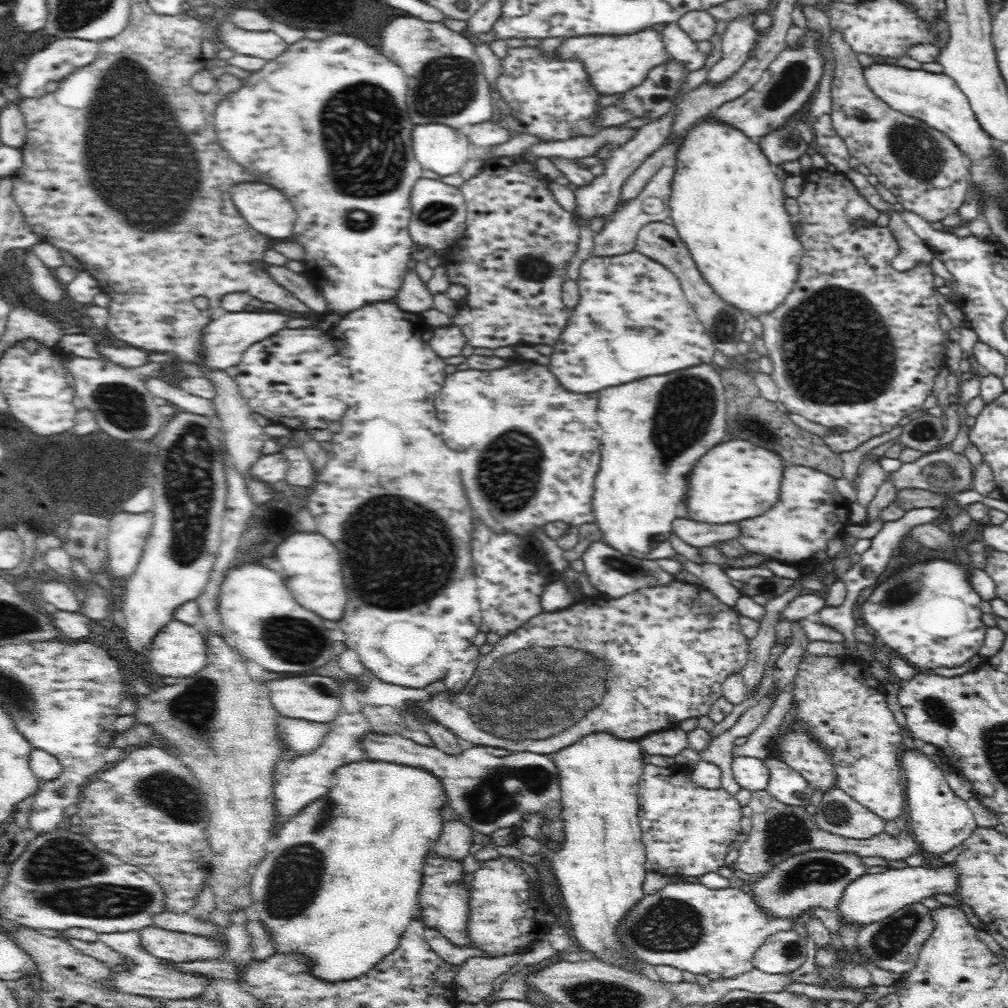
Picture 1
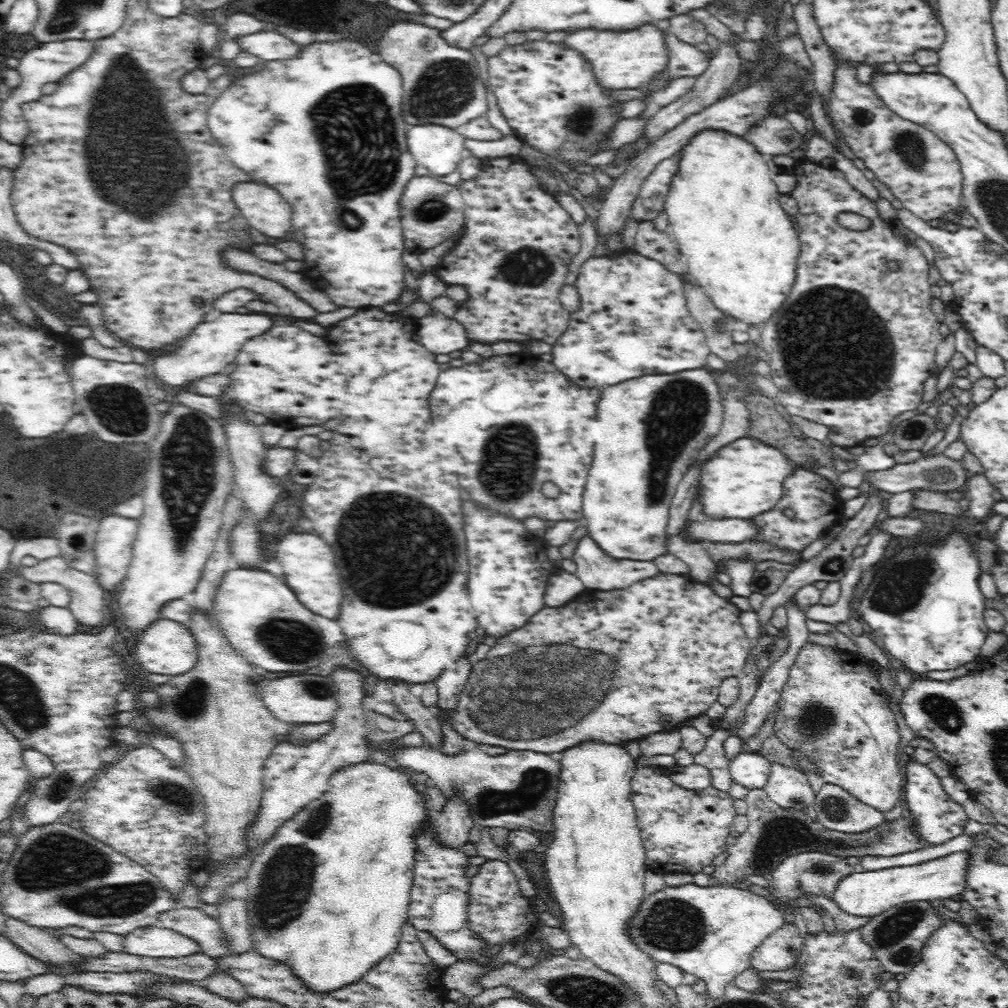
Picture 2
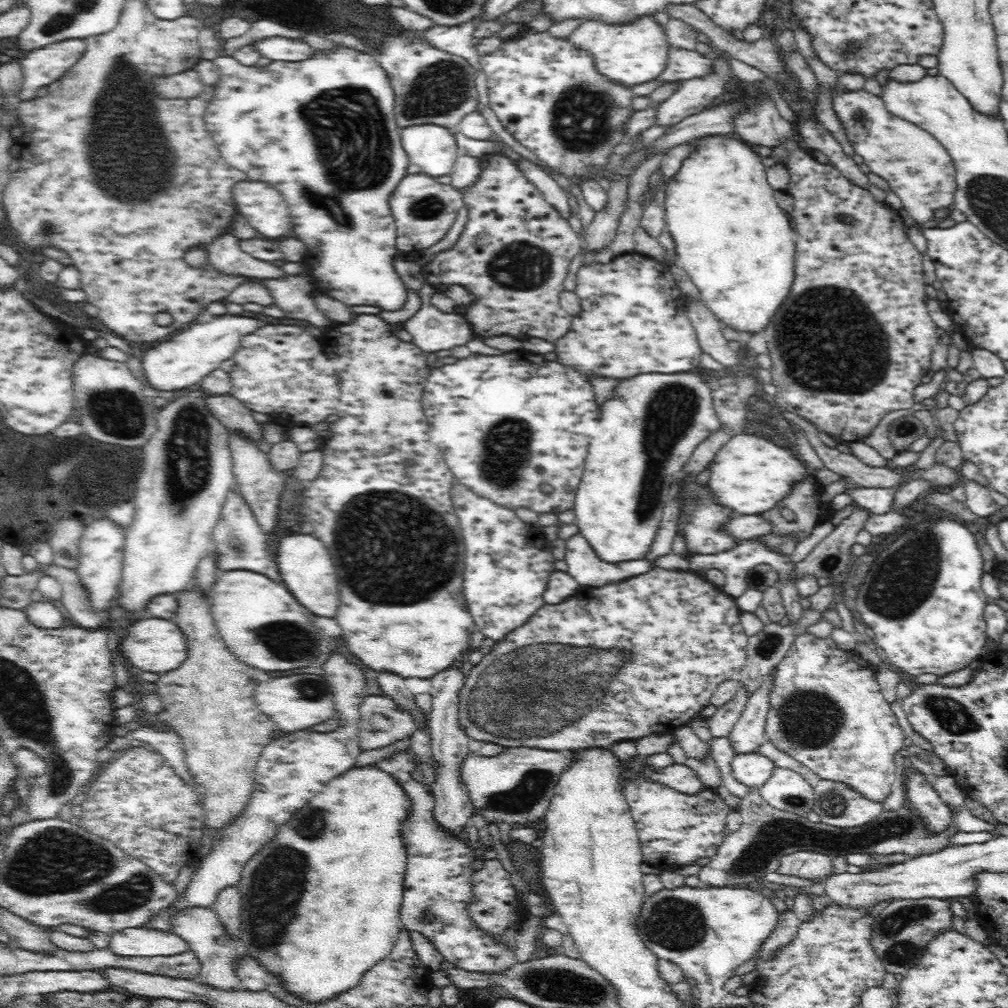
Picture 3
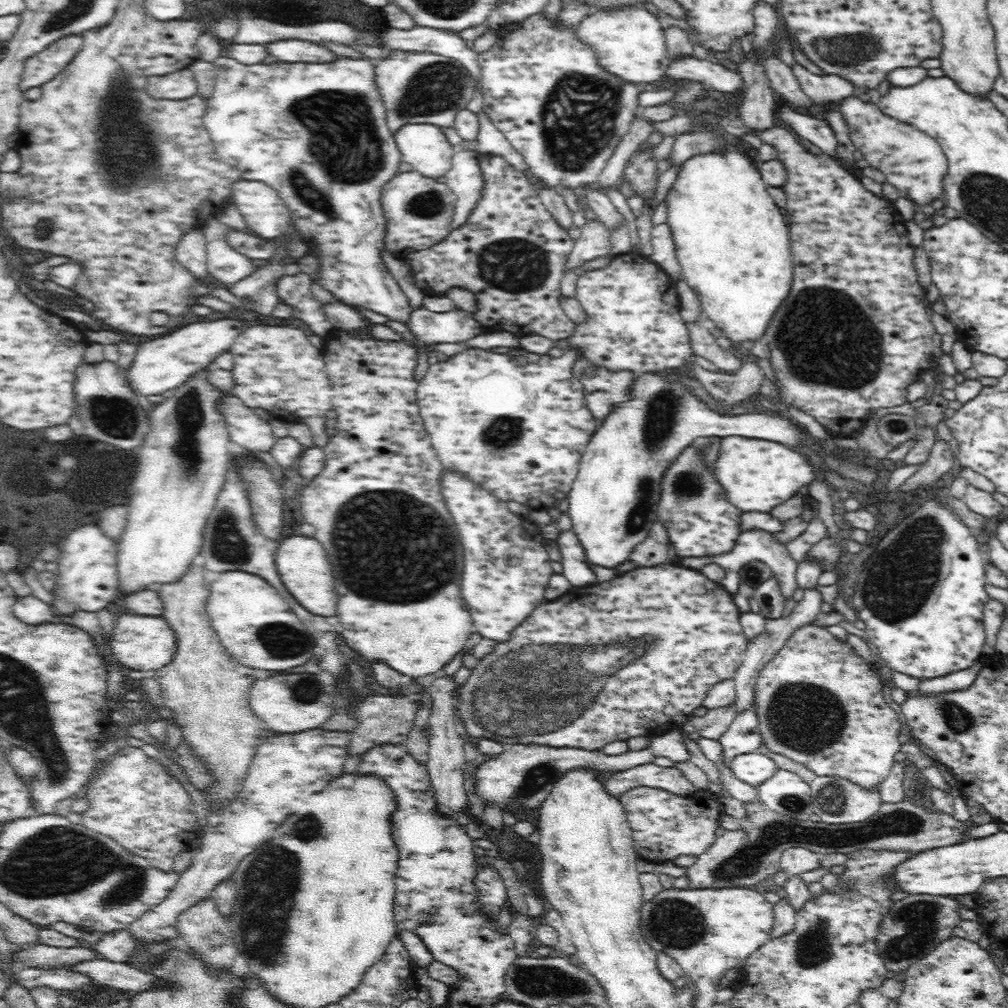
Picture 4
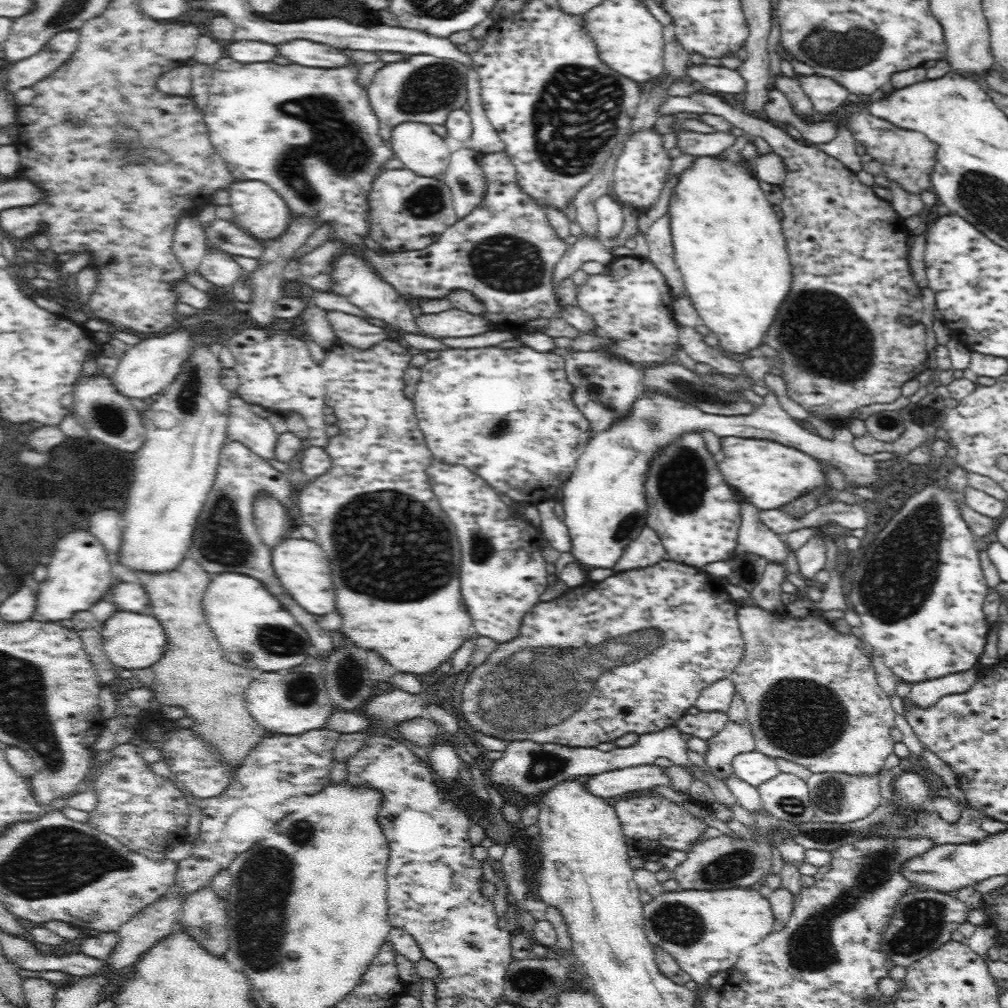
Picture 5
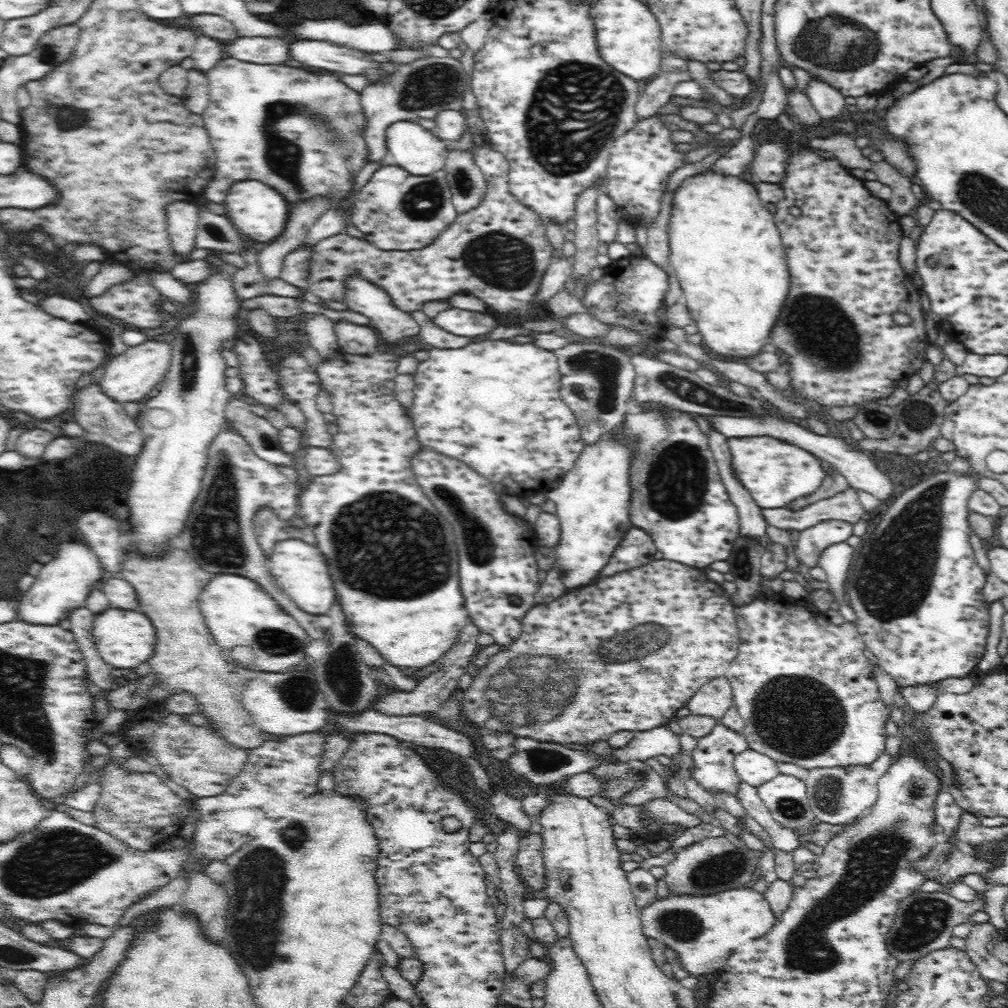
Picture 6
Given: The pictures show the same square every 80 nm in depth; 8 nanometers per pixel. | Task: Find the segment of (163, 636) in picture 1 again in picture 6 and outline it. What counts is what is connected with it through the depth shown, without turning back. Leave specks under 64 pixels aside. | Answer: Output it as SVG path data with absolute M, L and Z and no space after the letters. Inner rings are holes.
M107 609L96 615L92 635L96 639L96 649L100 657L114 668L136 668L152 658L157 635L152 621L140 610Z

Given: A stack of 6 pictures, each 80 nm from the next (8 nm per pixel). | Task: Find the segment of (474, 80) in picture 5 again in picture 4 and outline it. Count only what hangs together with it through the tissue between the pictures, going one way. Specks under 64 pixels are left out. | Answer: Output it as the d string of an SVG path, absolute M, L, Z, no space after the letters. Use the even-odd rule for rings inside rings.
M484 110L477 115L479 118L479 133L478 140L476 140L478 142L478 151L480 153L502 156L515 170L524 174L526 168L528 168L524 157L514 150L512 144L494 126L494 123Z

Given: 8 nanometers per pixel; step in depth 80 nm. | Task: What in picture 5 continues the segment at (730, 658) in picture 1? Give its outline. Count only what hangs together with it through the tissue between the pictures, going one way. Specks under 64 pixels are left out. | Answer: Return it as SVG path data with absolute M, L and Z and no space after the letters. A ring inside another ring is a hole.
M664 560L644 568L635 568L630 572L617 572L600 582L590 580L579 587L568 588L558 598L540 602L530 612L527 612L519 634L508 643L500 643L486 661L479 666L468 663L465 671L470 672L470 676L462 690L459 716L466 724L465 728L468 733L482 732L484 735L509 742L525 740L538 744L559 744L582 748L596 747L602 742L612 742L628 733L643 735L674 727L676 721L686 714L689 708L695 706L695 701L710 684L718 680L729 679L735 668L740 666L745 655L745 643L739 628L737 610L736 603L725 591L724 584L719 579L711 577L701 567L693 567L671 560Z

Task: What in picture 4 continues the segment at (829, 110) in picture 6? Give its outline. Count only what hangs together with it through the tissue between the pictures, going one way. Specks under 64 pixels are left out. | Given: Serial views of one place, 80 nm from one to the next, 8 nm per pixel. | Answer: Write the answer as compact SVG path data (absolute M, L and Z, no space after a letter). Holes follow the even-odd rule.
M797 62L792 64L791 69L804 94L807 94L816 104L830 102L830 105L833 105L842 98L854 95L854 84L843 76L837 74L818 76Z

